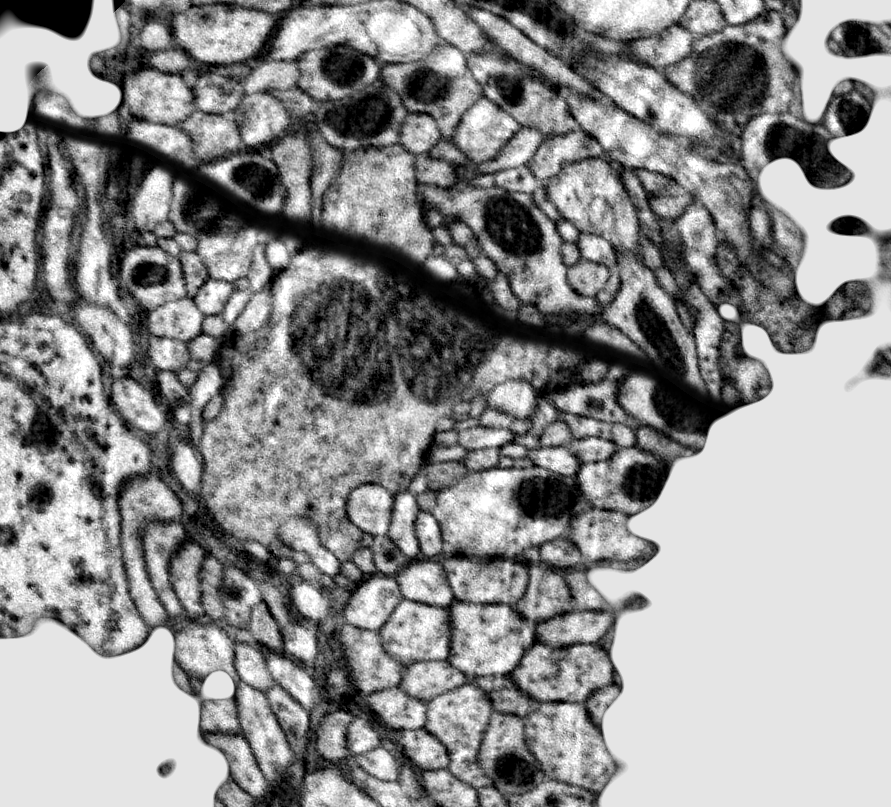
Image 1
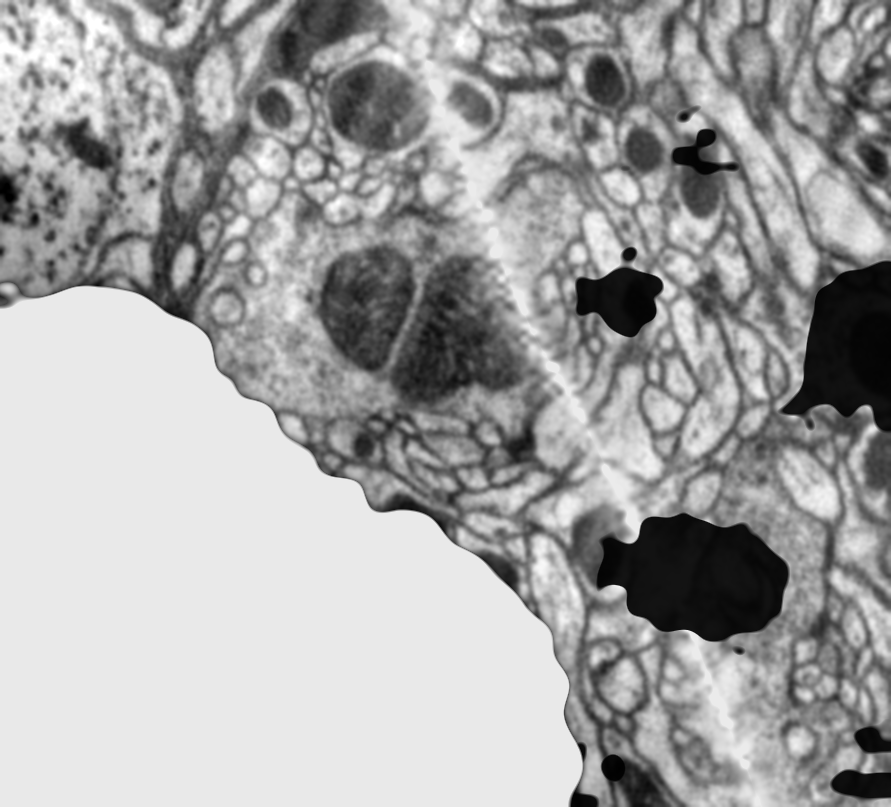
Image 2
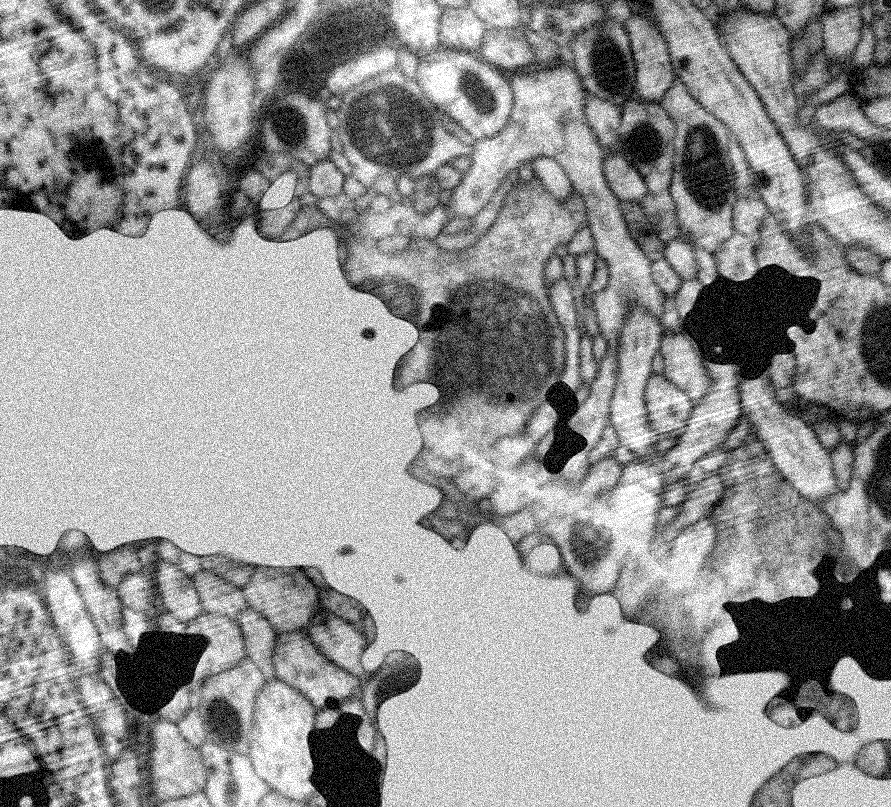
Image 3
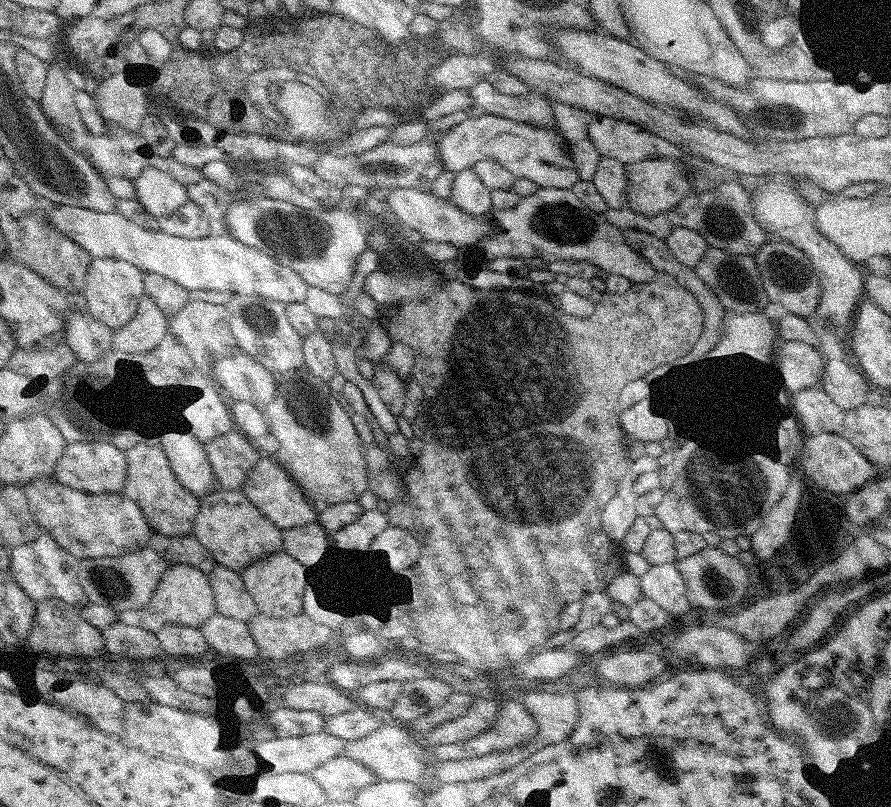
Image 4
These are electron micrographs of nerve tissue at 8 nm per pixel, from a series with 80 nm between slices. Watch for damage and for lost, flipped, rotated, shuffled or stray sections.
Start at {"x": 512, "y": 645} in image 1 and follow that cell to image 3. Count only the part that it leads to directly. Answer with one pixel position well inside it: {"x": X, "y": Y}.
{"x": 276, "y": 591}

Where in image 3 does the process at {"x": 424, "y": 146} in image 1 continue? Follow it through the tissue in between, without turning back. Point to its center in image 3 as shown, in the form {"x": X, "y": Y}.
{"x": 625, "y": 183}

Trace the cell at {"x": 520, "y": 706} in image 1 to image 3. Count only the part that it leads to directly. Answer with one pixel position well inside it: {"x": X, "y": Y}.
{"x": 257, "y": 635}

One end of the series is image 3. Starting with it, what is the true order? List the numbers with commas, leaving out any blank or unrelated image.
3, 2, 4, 1

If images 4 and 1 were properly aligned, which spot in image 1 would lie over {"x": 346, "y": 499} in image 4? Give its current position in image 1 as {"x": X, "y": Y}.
{"x": 436, "y": 522}

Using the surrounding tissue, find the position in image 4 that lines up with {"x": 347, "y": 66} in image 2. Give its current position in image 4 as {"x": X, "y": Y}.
{"x": 763, "y": 518}

